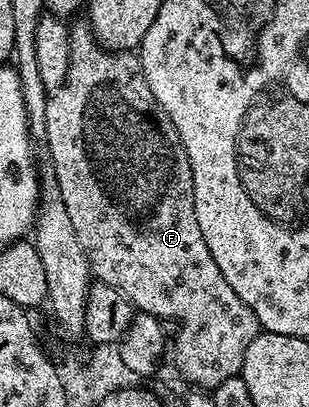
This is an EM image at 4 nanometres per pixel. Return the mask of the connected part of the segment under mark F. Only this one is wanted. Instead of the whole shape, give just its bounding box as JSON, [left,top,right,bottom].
[44,21,263,389]

